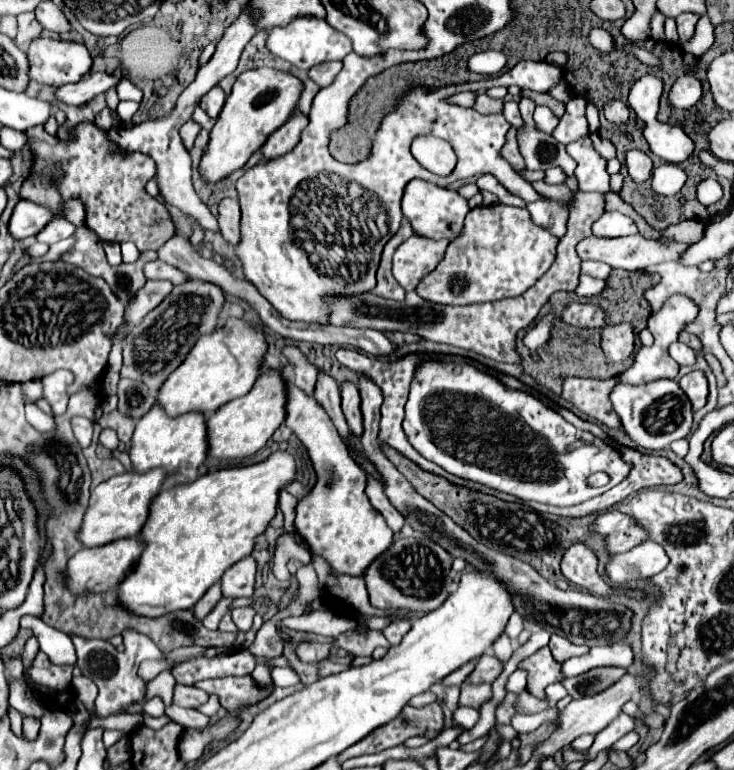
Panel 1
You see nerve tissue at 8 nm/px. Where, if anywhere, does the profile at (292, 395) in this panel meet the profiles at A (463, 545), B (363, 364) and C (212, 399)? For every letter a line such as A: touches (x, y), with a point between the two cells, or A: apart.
A: touches (372, 504)
B: apart
C: apart

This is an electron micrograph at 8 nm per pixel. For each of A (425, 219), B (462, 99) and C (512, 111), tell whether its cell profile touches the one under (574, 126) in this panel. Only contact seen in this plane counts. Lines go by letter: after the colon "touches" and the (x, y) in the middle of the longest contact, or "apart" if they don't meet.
A: apart
B: apart
C: apart

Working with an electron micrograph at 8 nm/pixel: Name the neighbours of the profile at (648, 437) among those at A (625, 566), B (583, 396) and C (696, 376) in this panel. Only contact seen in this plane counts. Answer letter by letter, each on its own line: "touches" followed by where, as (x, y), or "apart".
A: apart
B: touches (611, 404)
C: touches (686, 396)

